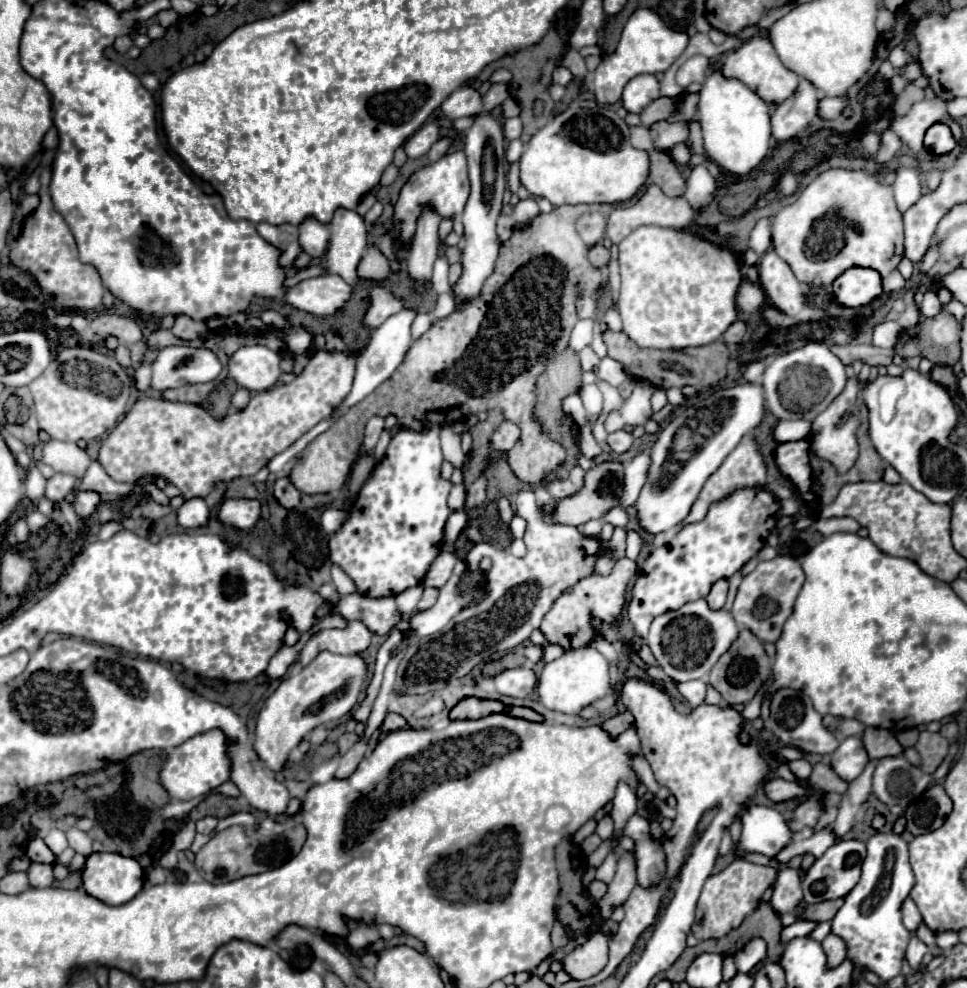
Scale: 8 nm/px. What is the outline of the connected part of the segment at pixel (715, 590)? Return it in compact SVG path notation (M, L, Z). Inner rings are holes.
M719 579L713 583L709 595L705 597L709 607L711 609L721 609L725 605L725 599L727 599L727 591L729 591L729 581L727 579Z

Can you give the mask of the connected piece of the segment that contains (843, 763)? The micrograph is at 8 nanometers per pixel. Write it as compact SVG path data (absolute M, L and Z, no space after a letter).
M847 737L833 753L831 753L831 767L843 781L851 783L857 779L867 765L869 757L863 749L863 743L859 737Z

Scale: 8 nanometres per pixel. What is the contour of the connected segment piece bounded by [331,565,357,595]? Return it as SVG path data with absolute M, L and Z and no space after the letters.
M337 565L331 567L331 575L333 585L337 587L337 591L339 591L341 595L349 595L349 593L355 593L355 591L357 591L357 589L355 589L355 583L353 583Z

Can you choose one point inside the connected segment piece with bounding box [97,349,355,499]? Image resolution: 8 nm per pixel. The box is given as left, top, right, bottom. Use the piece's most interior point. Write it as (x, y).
(182, 443)

